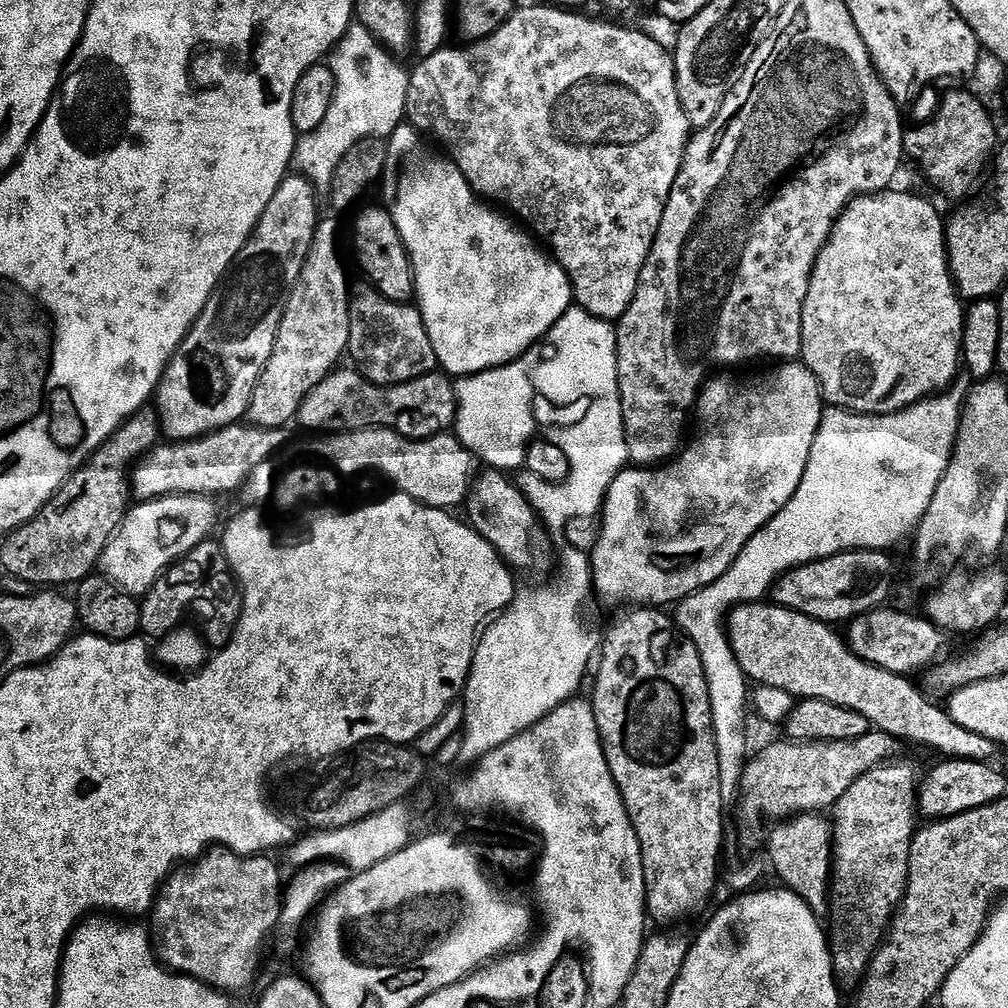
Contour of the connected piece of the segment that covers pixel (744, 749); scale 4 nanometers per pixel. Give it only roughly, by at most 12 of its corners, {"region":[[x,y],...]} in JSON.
{"region":[[963,391],[888,416],[825,407],[794,498],[675,605],[739,805],[750,688],[728,613],[779,577],[909,539]]}

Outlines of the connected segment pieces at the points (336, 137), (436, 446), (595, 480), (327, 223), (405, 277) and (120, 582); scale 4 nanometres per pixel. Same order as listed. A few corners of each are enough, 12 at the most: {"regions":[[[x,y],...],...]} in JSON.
{"regions":[[[353,22],[330,53],[334,102],[294,168],[332,191],[350,146],[406,116],[409,69]],[[389,428],[314,438],[308,460],[382,468],[397,491],[454,510],[473,454],[451,433],[412,440]],[[573,306],[538,348],[538,386],[592,410],[561,484],[517,487],[560,534],[596,518],[628,459],[616,330]],[[321,219],[247,423],[284,428],[350,338],[344,228]],[[387,207],[359,209],[356,256],[383,296],[416,300],[412,255]],[[215,499],[137,503],[99,575],[143,598],[211,534]]]}

